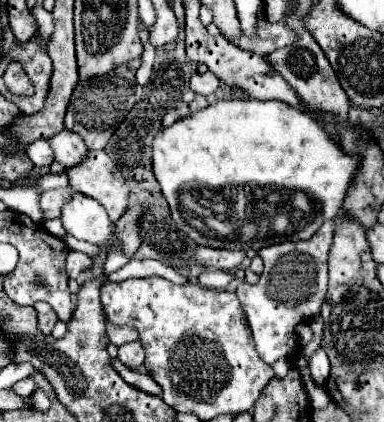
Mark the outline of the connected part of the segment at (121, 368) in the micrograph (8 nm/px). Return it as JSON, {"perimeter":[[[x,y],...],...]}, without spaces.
{"perimeter":[[[119,359],[113,361],[113,367],[115,367],[115,371],[117,371],[129,385],[133,385],[135,389],[139,389],[139,391],[143,391],[143,393],[149,393],[149,395],[161,395],[161,387],[153,381],[153,377],[125,367]]]}

